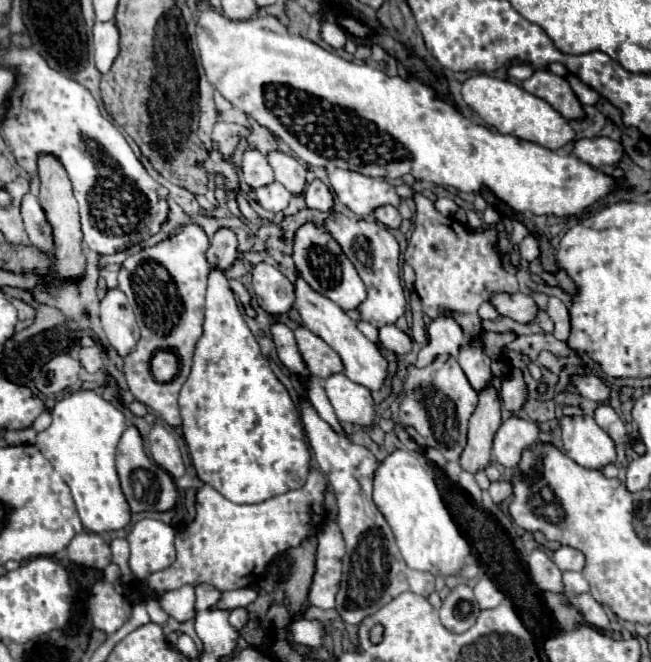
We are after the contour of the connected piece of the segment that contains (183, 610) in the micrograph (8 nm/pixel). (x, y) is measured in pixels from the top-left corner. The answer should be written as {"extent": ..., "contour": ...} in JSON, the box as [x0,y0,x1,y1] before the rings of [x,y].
{"extent":[158,586,194,620],"contour":[[[184,586],[176,592],[164,592],[158,596],[160,606],[176,620],[188,620],[194,616],[194,588]]]}

